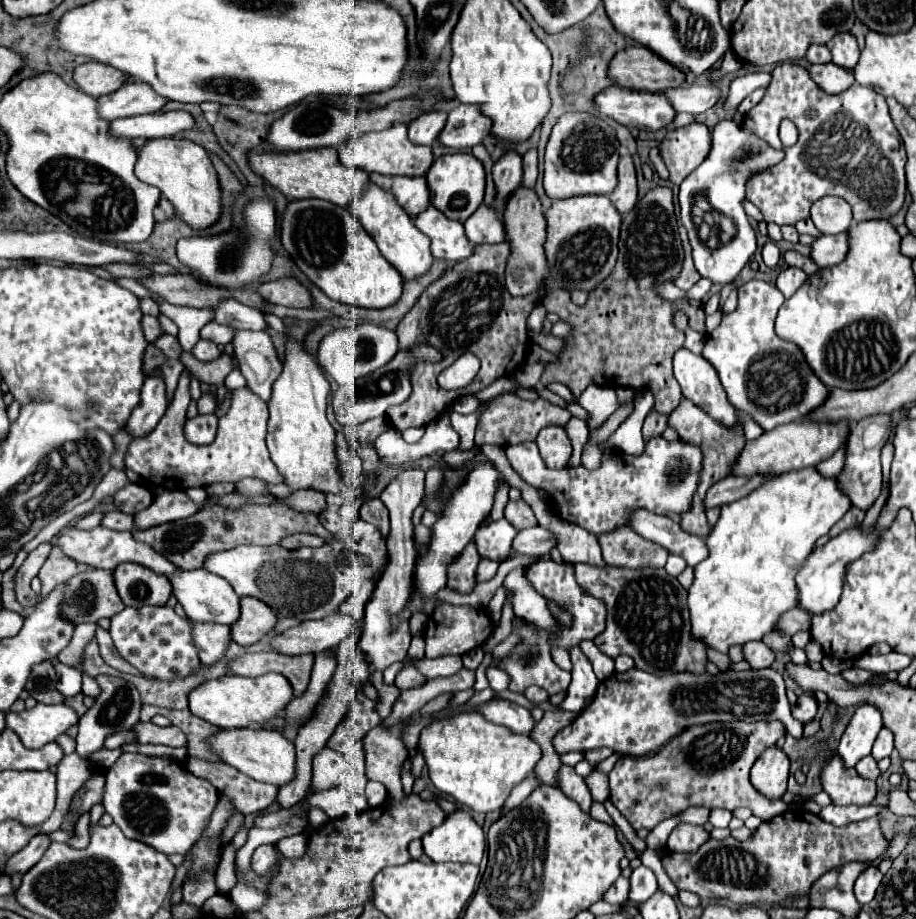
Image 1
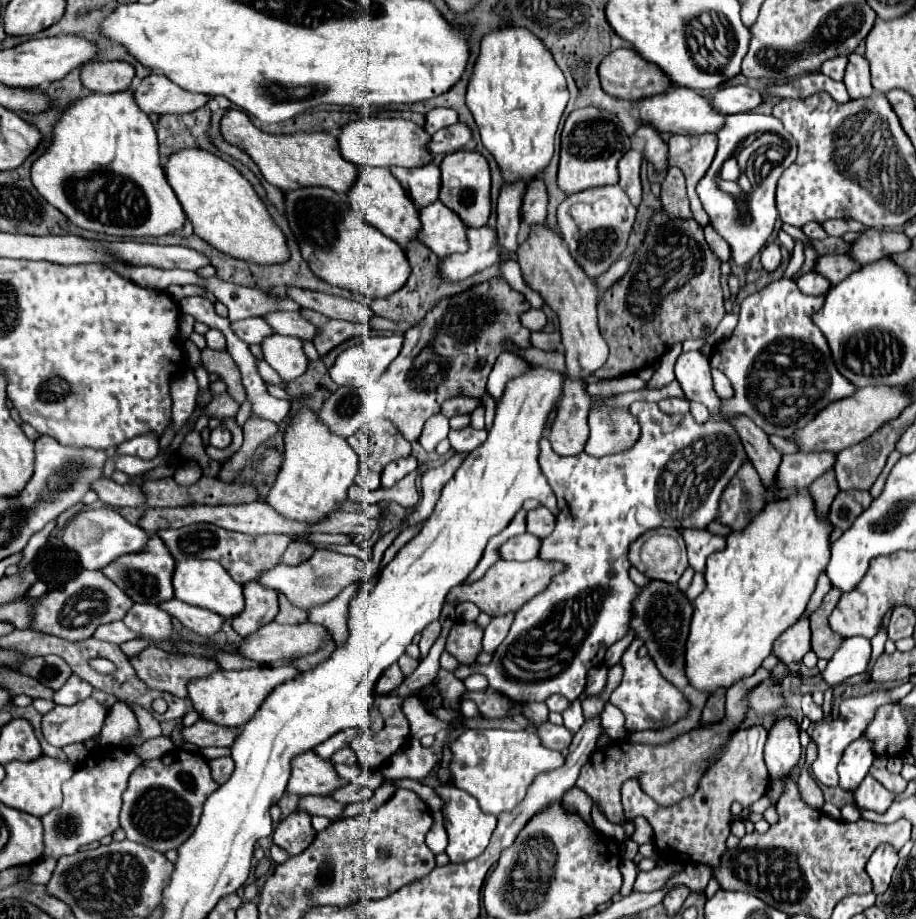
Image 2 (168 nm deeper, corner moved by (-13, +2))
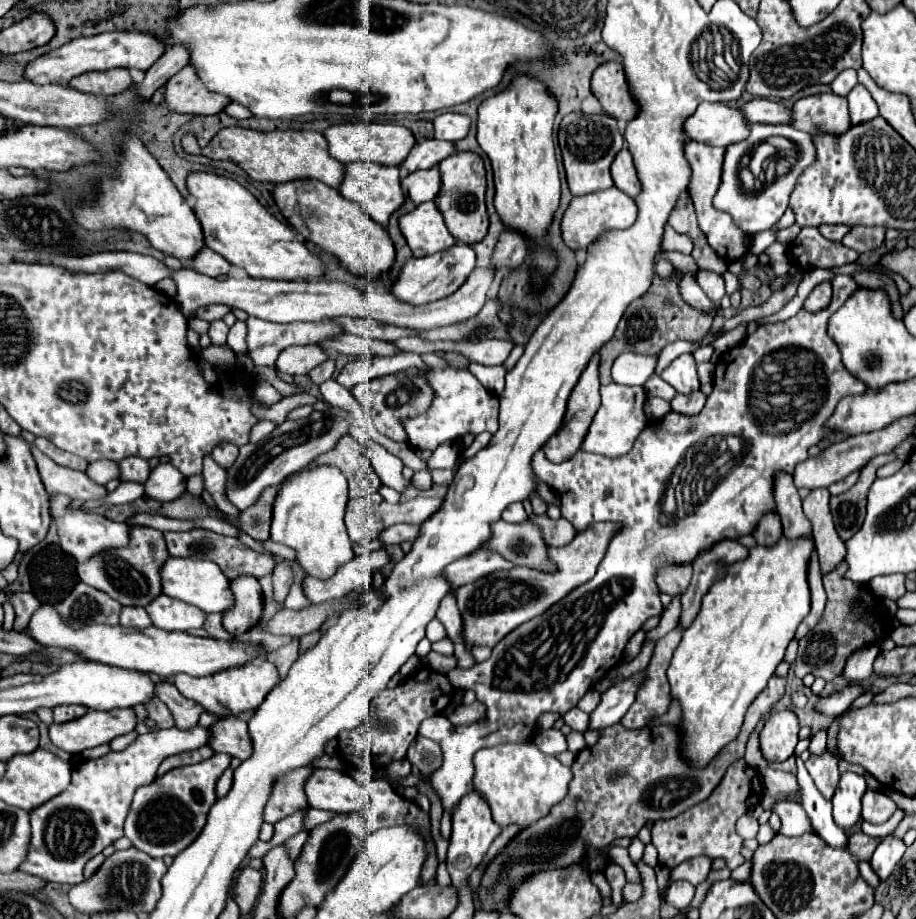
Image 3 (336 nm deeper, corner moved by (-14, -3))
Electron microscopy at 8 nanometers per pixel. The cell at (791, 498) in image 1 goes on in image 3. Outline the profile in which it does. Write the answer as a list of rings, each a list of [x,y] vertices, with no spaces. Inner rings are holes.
[[[782,536],[776,544],[772,546],[754,546],[748,550],[748,556],[736,564],[726,564],[724,566],[724,576],[716,578],[714,584],[710,586],[708,594],[702,598],[702,608],[698,612],[698,616],[694,618],[694,622],[684,630],[682,642],[678,644],[674,658],[670,662],[670,668],[666,672],[668,680],[670,680],[670,688],[672,688],[672,698],[678,698],[682,704],[682,734],[684,734],[684,756],[694,764],[694,766],[704,766],[708,760],[712,760],[722,746],[726,746],[730,740],[734,740],[734,736],[740,732],[740,724],[744,720],[744,712],[748,708],[748,704],[766,688],[768,678],[774,674],[776,666],[784,660],[786,648],[790,644],[790,640],[794,638],[794,632],[798,628],[798,624],[804,620],[804,616],[810,612],[810,586],[808,586],[808,564],[814,552],[814,540],[808,540],[808,536],[800,536],[796,540],[790,540],[786,536]]]

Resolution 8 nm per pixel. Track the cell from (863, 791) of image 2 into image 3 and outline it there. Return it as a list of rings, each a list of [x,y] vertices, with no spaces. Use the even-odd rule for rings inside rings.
[[[866,790],[862,798],[862,818],[870,824],[886,822],[896,810],[896,802],[880,790]]]

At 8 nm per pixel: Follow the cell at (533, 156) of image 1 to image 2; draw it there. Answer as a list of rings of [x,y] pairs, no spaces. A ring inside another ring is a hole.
[[[535,179],[525,189],[523,205],[521,205],[521,221],[531,227],[531,225],[545,223],[545,217],[547,217],[547,191],[545,191],[545,183],[541,179]]]

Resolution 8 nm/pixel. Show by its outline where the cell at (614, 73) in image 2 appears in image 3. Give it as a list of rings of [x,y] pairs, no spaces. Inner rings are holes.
[[[604,62],[592,76],[592,92],[600,100],[606,114],[632,120],[638,114],[638,104],[630,96],[630,86],[620,62]]]

